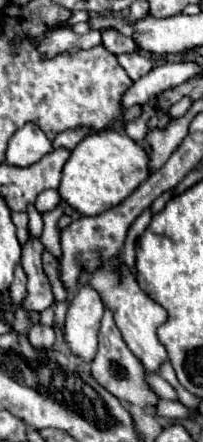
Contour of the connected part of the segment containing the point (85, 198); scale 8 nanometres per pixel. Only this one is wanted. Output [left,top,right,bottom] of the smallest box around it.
[57,128,149,216]

